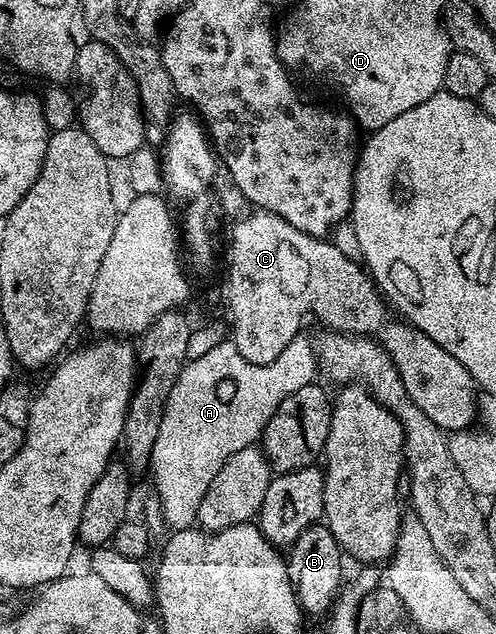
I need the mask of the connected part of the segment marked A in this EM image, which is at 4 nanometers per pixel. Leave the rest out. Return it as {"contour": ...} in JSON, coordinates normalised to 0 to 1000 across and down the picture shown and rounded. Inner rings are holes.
{"contour":[[[605,525],[589,538],[581,538],[581,550],[556,563],[540,576],[508,576],[484,563],[476,544],[458,538],[435,544],[411,563],[381,568],[369,579],[363,595],[355,595],[355,607],[347,607],[347,620],[335,634],[331,658],[323,664],[323,683],[315,683],[315,702],[306,708],[300,741],[310,743],[308,779],[321,790],[327,806],[327,823],[345,839],[373,838],[389,833],[399,823],[403,789],[419,778],[419,765],[427,765],[427,752],[476,715],[494,705],[510,705],[528,691],[528,680],[540,670],[548,651],[597,614],[613,614],[613,607],[635,603],[643,584],[637,547]]]}

